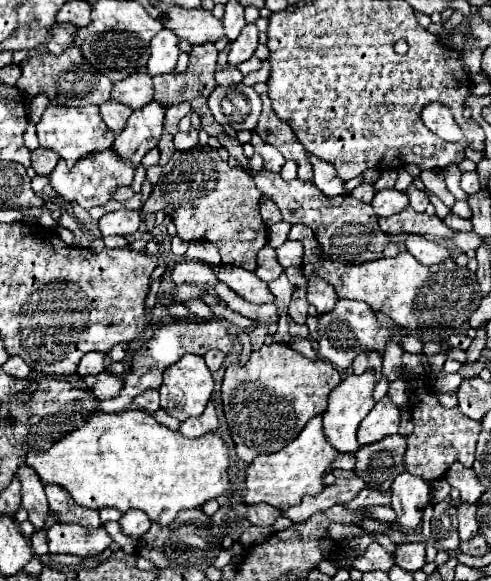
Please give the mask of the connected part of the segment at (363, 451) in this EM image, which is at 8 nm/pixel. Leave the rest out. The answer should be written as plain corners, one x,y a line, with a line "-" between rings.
390,435
380,443
360,447
356,451
354,475
362,477
366,487
376,491
388,491
392,481
404,471
402,455
406,451
406,437

